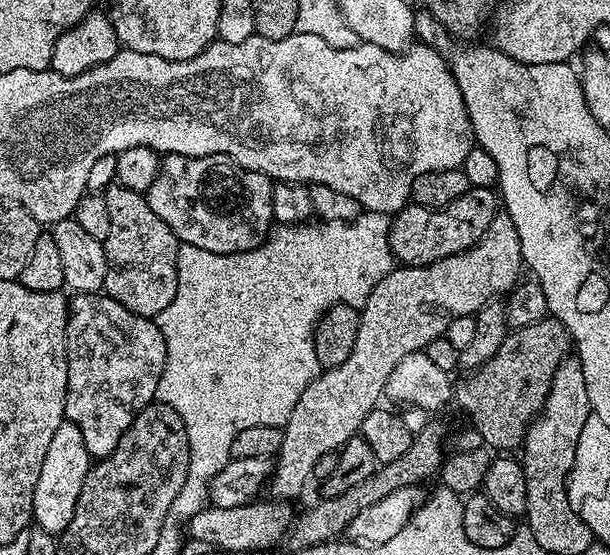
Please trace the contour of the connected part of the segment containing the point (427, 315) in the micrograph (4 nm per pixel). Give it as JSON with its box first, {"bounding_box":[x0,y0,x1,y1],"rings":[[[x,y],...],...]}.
{"bounding_box":[268,210,524,502],"rings":[[[501,210],[495,218],[491,218],[491,226],[487,226],[483,238],[479,238],[475,246],[423,266],[394,267],[387,278],[383,278],[383,282],[371,290],[367,302],[359,309],[359,334],[355,334],[355,350],[351,350],[351,358],[339,366],[324,369],[314,378],[311,386],[299,394],[299,402],[295,402],[295,410],[291,410],[283,429],[283,442],[275,457],[268,491],[273,491],[270,493],[282,502],[296,501],[305,483],[314,479],[315,462],[319,462],[323,454],[336,453],[352,436],[358,435],[363,418],[367,418],[367,414],[371,414],[371,410],[382,403],[391,370],[395,370],[395,366],[399,366],[407,354],[424,352],[431,341],[445,335],[455,318],[476,316],[484,304],[494,303],[512,292],[522,279],[524,262],[523,246],[519,246],[519,230],[515,228],[515,222],[508,212]]]}

